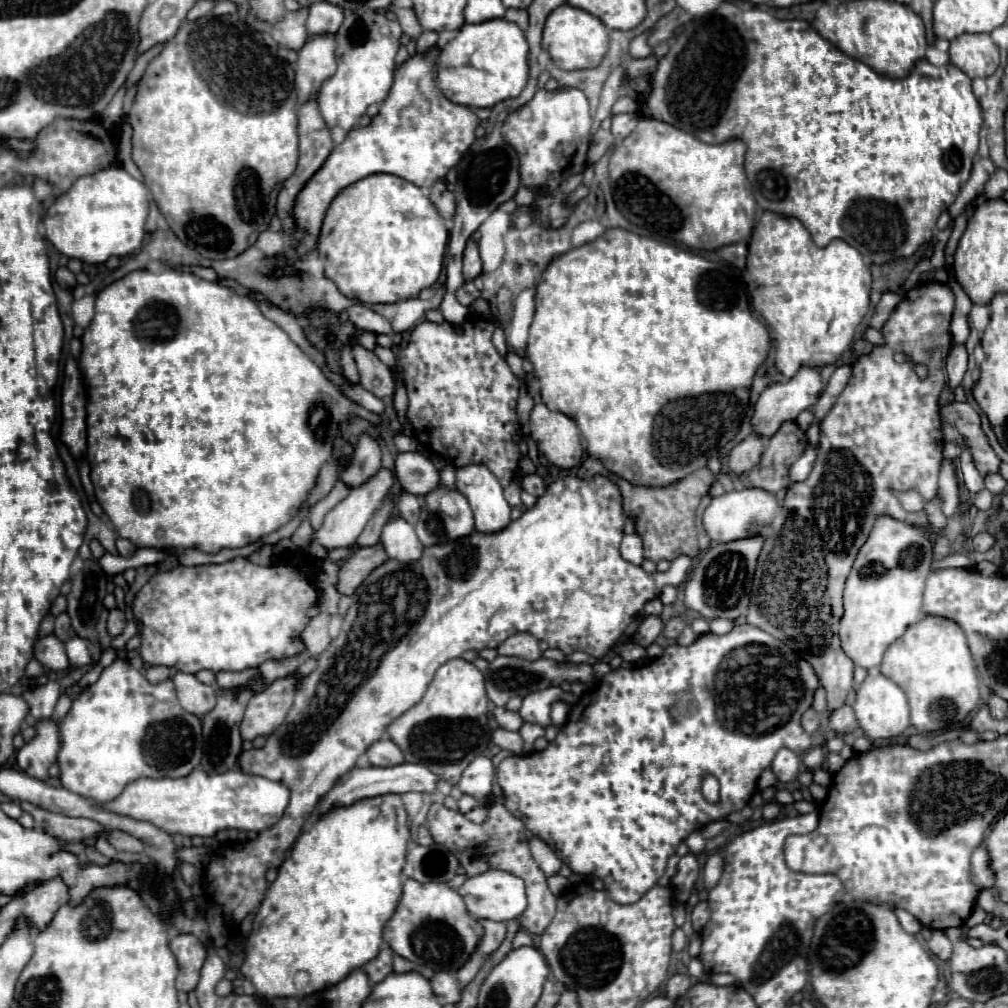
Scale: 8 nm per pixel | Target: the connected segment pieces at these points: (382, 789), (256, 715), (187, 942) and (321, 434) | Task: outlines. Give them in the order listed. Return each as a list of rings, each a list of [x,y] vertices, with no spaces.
[[[403,763],[397,767],[355,767],[351,769],[319,803],[319,813],[329,811],[333,805],[351,805],[359,799],[365,797],[377,797],[377,795],[387,795],[387,793],[409,793],[409,791],[425,791],[433,793],[437,789],[439,775],[429,771],[425,765],[415,765],[415,763]]]
[[[285,677],[273,681],[265,691],[253,695],[241,723],[241,737],[253,741],[259,735],[271,735],[285,721],[285,715],[293,705],[293,687],[295,679]]]
[[[179,933],[169,943],[171,951],[177,957],[179,963],[179,975],[177,975],[177,989],[179,991],[193,991],[199,981],[199,971],[205,961],[205,945],[189,933]]]
[[[167,267],[167,269],[163,269],[161,273],[153,273],[153,271],[147,271],[147,269],[131,271],[131,273],[125,275],[123,279],[119,279],[119,281],[107,285],[107,287],[97,295],[97,301],[95,301],[95,317],[93,317],[93,321],[89,323],[89,327],[85,329],[85,333],[83,333],[83,337],[81,337],[81,345],[83,345],[83,349],[81,349],[81,355],[79,355],[79,369],[81,369],[81,379],[83,379],[83,385],[85,385],[85,391],[87,391],[87,459],[89,459],[89,465],[91,465],[91,481],[93,481],[93,485],[95,485],[95,497],[97,497],[99,505],[103,507],[103,511],[107,513],[107,517],[111,519],[111,523],[115,525],[117,535],[129,539],[137,549],[141,549],[141,547],[191,549],[191,547],[193,547],[193,549],[201,549],[201,551],[207,551],[207,553],[217,553],[217,551],[221,551],[221,549],[225,549],[225,547],[229,547],[229,549],[245,547],[245,545],[249,545],[251,541],[257,541],[257,539],[261,539],[263,535],[269,535],[269,533],[277,531],[279,527],[283,527],[287,521],[291,521],[291,519],[297,515],[299,505],[301,505],[303,499],[307,497],[309,489],[315,485],[315,479],[317,479],[317,473],[319,473],[321,465],[331,457],[331,453],[333,453],[333,451],[331,451],[331,449],[333,449],[333,447],[331,447],[331,441],[333,441],[333,437],[335,437],[335,433],[337,433],[337,423],[339,423],[341,419],[345,419],[349,413],[355,413],[355,415],[359,415],[359,417],[375,425],[381,423],[381,417],[379,417],[379,415],[371,413],[367,409],[361,407],[361,405],[353,403],[351,399],[347,399],[347,397],[323,375],[323,371],[313,363],[313,359],[311,359],[307,353],[303,353],[303,351],[299,349],[299,345],[295,345],[295,343],[289,339],[289,335],[287,335],[281,327],[277,327],[273,321],[269,321],[249,297],[239,295],[239,293],[235,293],[233,289],[223,287],[223,285],[219,285],[219,283],[209,283],[209,281],[205,281],[205,279],[201,279],[201,277],[191,275],[191,273],[183,273],[183,271],[179,271],[179,269]]]

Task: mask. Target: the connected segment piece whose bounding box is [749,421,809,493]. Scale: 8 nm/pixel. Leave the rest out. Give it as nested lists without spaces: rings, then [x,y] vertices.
[[[787,421],[767,439],[761,463],[749,471],[749,483],[765,491],[779,493],[791,485],[789,469],[809,447],[805,431],[795,421]]]

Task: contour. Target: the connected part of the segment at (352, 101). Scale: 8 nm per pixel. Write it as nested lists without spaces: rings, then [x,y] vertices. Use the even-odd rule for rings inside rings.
[[[377,11],[347,15],[337,35],[337,71],[329,77],[317,95],[321,115],[329,129],[341,127],[351,131],[371,103],[381,103],[391,85],[395,69],[395,53],[401,41],[401,27]]]

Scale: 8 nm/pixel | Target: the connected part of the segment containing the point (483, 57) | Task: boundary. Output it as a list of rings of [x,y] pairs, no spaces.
[[[489,19],[477,25],[463,25],[459,35],[441,47],[439,89],[443,95],[467,107],[493,107],[499,101],[517,97],[529,79],[529,45],[525,33],[507,19]]]

